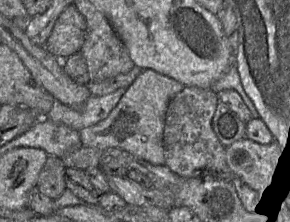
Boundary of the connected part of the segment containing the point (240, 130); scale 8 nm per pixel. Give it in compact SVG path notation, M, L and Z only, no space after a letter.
M218 101L212 117L212 129L224 147L246 137L247 123L227 104Z

